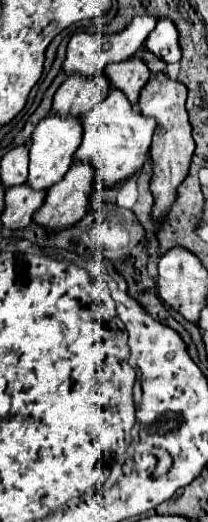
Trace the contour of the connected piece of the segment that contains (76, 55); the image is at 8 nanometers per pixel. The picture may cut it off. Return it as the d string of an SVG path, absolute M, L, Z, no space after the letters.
M138 16L132 20L132 24L128 28L124 28L122 32L114 34L114 36L92 36L92 34L76 34L70 38L68 42L68 50L66 50L66 60L64 60L64 72L66 76L96 76L104 72L104 66L108 64L116 64L116 62L124 62L128 60L146 40L146 36L154 30L156 26L156 18L152 16Z

